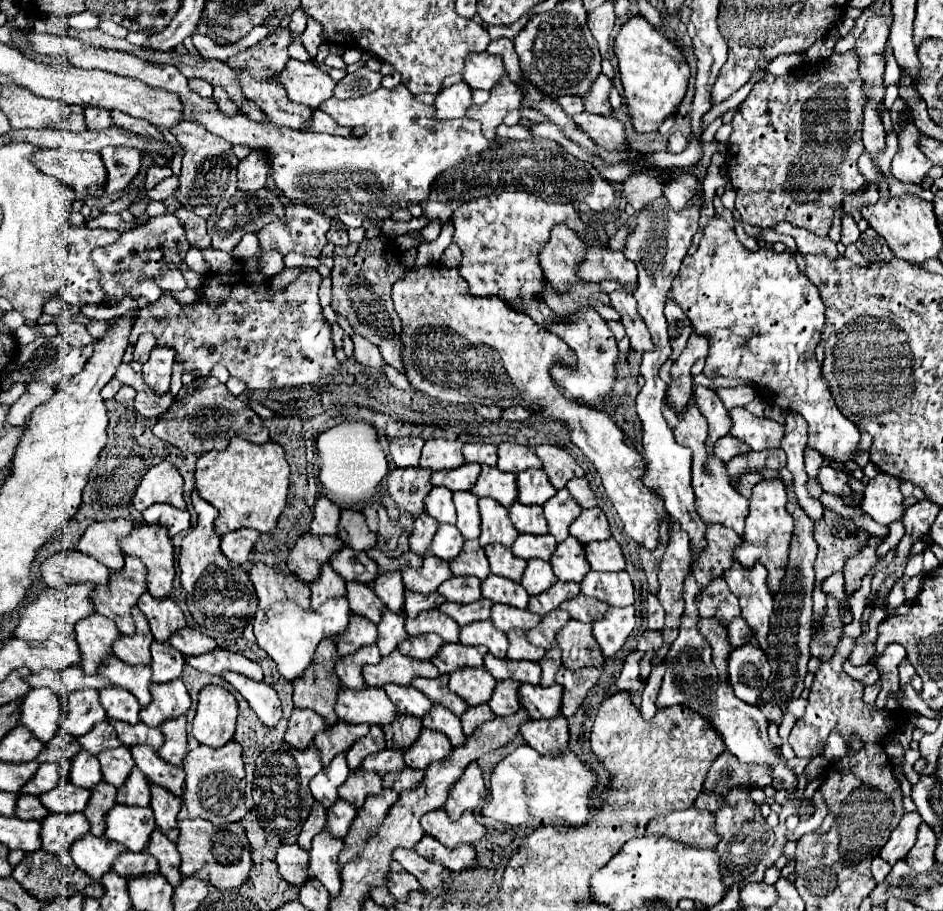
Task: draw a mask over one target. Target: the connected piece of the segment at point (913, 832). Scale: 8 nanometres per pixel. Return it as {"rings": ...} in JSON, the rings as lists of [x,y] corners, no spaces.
{"rings":[[[905,812],[897,828],[891,832],[887,844],[881,848],[879,856],[891,866],[895,866],[899,860],[905,860],[905,854],[913,848],[913,842],[917,840],[917,828],[921,822],[923,820],[919,812]]]}

